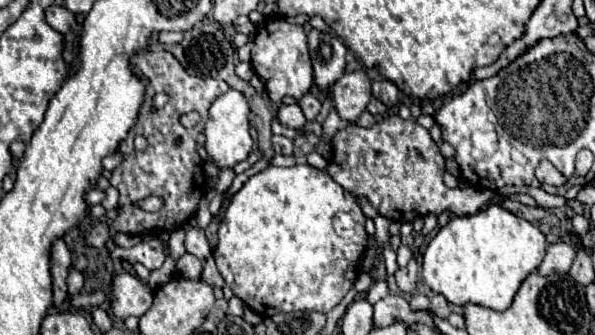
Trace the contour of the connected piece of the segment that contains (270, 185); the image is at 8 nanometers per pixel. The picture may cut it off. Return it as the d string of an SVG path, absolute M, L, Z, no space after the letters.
M269 165L267 169L263 169L261 173L253 175L239 193L235 193L235 197L231 199L227 213L221 221L219 227L219 243L215 249L215 261L217 261L217 269L223 275L227 287L231 287L231 291L235 293L235 297L239 297L245 305L249 305L255 313L259 313L261 317L271 317L275 313L289 313L289 311L319 311L319 313L329 313L345 295L347 291L355 285L357 277L347 277L349 269L355 269L359 259L363 257L363 253L367 251L367 231L365 231L365 215L359 209L359 205L355 203L353 195L347 193L339 183L335 183L331 179L331 175L325 175L323 171L311 167L311 165L293 165L293 167L275 167Z

